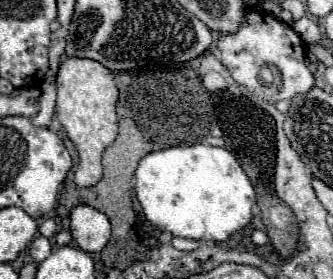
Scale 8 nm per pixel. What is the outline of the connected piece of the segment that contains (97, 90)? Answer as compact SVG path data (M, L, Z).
M66 58L58 70L56 84L56 116L80 156L74 180L80 188L94 186L102 178L102 152L114 142L118 134L118 88L114 84L112 72L100 62L88 58Z

